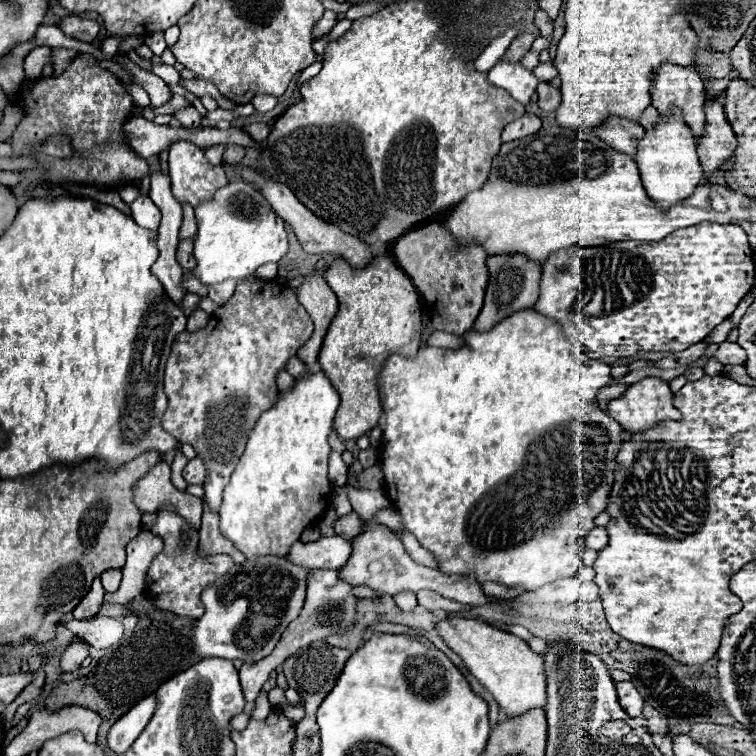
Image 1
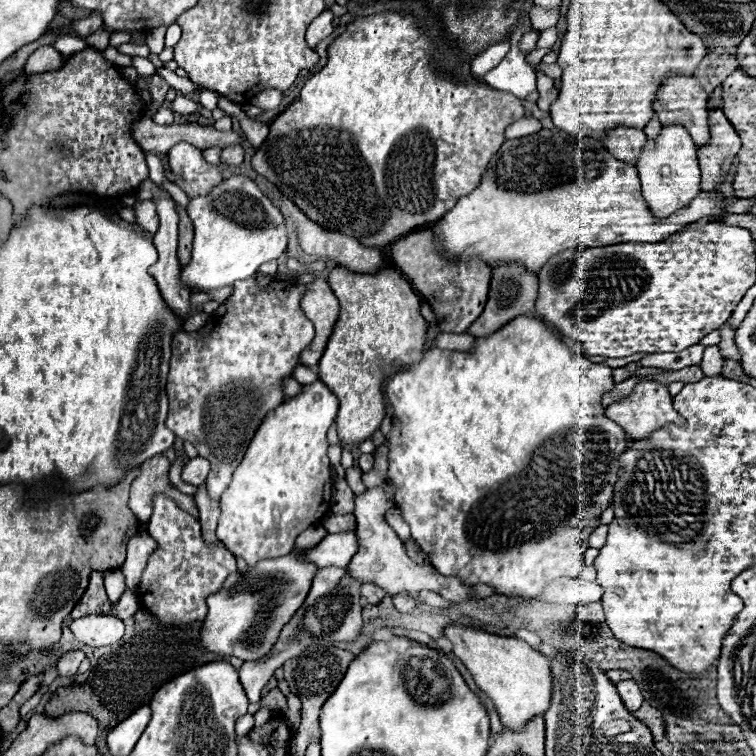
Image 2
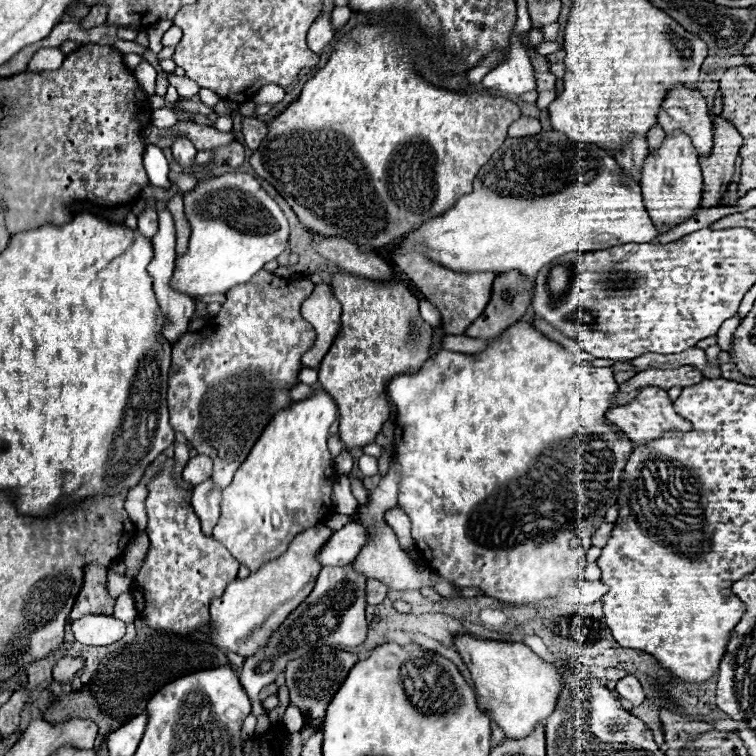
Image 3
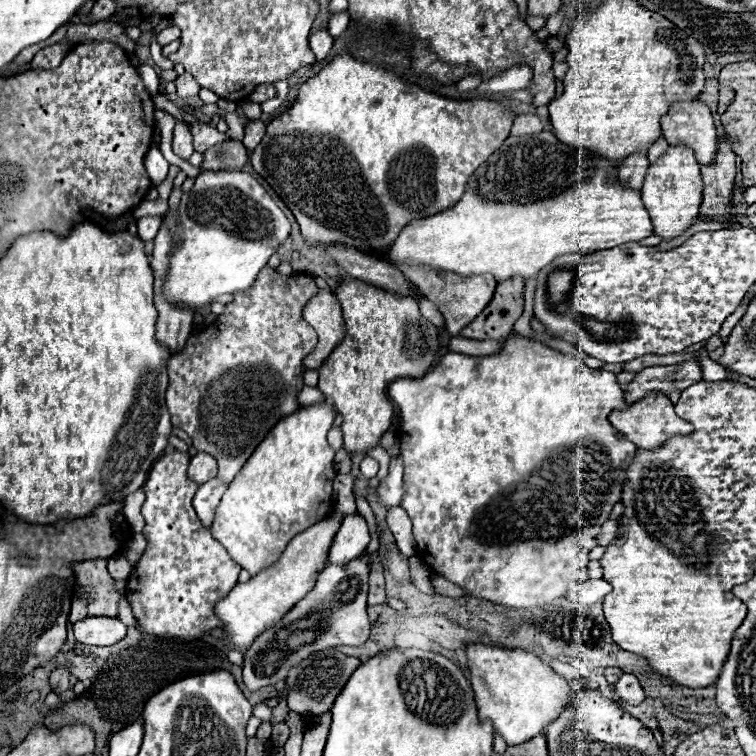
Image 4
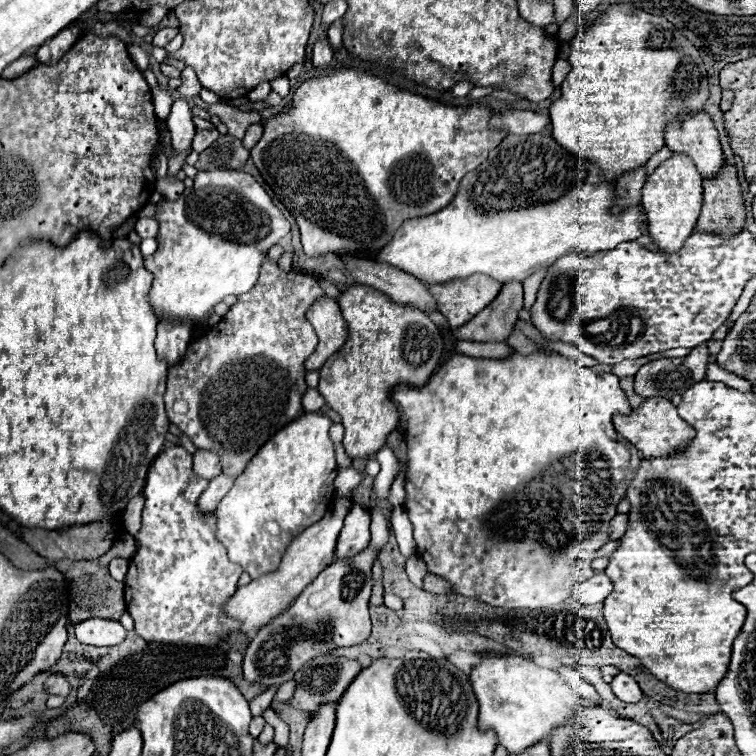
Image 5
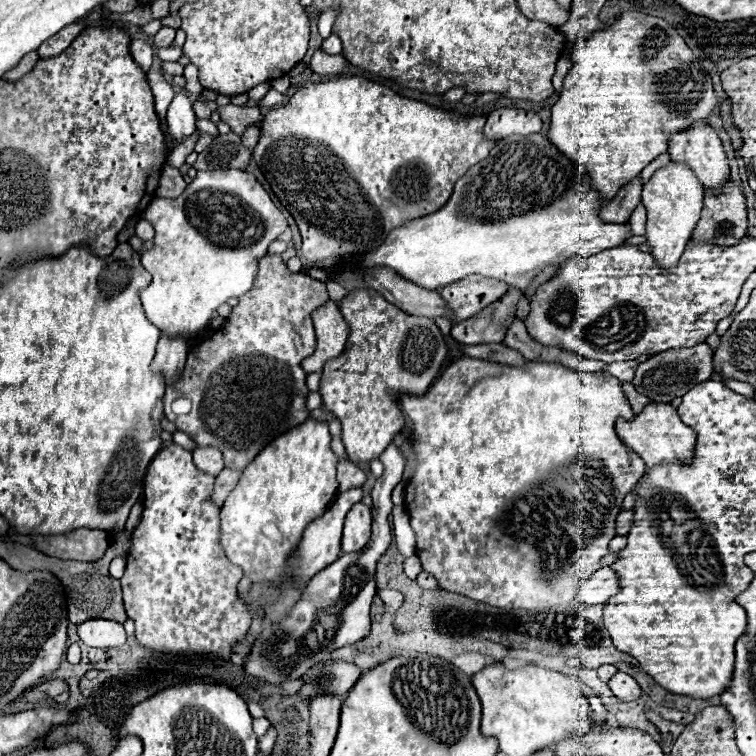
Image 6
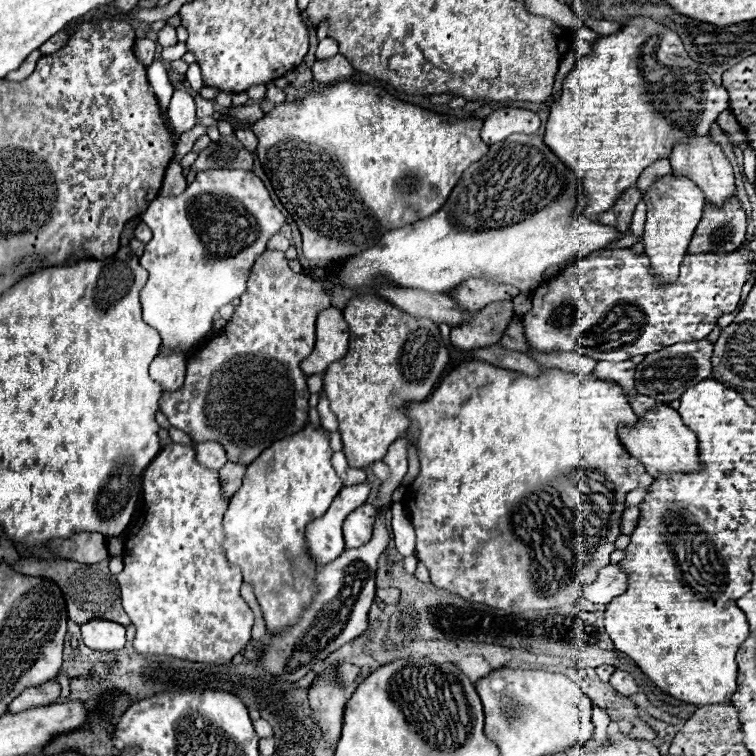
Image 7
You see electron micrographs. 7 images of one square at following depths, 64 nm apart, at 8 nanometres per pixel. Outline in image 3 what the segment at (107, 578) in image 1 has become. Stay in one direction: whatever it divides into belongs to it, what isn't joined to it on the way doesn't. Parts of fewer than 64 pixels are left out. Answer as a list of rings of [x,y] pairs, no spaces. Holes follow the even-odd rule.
[[[108,571],[108,590],[112,598],[117,599],[121,594],[128,592],[131,585],[132,581],[128,577]]]

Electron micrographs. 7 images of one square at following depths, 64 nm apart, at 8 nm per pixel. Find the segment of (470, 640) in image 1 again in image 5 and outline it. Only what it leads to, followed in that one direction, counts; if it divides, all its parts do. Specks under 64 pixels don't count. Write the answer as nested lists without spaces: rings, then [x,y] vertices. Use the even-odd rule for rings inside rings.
[[[486,654],[482,656],[482,664],[472,670],[470,682],[480,704],[480,730],[496,732],[500,746],[504,746],[508,754],[524,752],[540,740],[548,742],[552,732],[568,724],[582,708],[580,696],[556,670],[540,668],[522,656]]]

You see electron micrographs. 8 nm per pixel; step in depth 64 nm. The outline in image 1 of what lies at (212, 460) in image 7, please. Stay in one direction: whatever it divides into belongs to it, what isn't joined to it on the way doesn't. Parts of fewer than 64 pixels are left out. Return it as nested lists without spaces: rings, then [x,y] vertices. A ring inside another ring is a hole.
[[[192,458],[192,460],[186,464],[186,468],[182,470],[182,476],[184,476],[184,480],[186,480],[188,484],[198,484],[198,486],[202,486],[202,484],[204,484],[204,478],[206,478],[206,466],[204,466],[204,462],[202,462],[200,458]]]

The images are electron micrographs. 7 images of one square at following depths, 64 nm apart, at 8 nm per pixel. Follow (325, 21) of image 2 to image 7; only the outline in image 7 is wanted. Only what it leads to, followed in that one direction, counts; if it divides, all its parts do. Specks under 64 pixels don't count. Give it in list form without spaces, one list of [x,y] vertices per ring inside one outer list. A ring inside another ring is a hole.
[[[336,54],[334,58],[330,58],[326,62],[316,60],[316,64],[312,66],[312,72],[314,72],[314,80],[320,86],[332,86],[334,82],[350,76],[354,72],[354,68],[342,54]]]

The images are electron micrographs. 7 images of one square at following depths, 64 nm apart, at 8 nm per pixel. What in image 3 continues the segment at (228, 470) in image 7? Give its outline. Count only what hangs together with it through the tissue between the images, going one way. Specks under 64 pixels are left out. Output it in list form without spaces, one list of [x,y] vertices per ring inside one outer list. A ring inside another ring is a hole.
[[[210,480],[194,486],[192,506],[202,522],[202,532],[208,536],[212,534],[212,528],[216,526],[216,520],[220,516],[220,494],[222,492]]]

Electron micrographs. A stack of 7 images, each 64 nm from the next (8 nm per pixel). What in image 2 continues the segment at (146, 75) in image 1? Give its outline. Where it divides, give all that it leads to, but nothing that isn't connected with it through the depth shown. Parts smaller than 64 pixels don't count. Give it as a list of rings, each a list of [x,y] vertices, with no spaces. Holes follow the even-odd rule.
[[[154,74],[148,82],[150,82],[150,94],[152,94],[152,98],[154,98],[158,104],[162,104],[170,86],[168,86],[166,80],[164,80],[162,76],[158,76],[158,74]]]

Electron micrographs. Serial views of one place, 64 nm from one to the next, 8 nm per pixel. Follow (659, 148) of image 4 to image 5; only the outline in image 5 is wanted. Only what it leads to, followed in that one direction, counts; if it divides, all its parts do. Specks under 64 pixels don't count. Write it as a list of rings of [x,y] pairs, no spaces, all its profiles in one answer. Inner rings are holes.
[[[662,148],[660,152],[656,152],[656,154],[648,160],[648,164],[646,164],[646,174],[652,174],[664,160],[668,160],[668,156],[672,156],[672,152],[670,152],[668,148]]]

